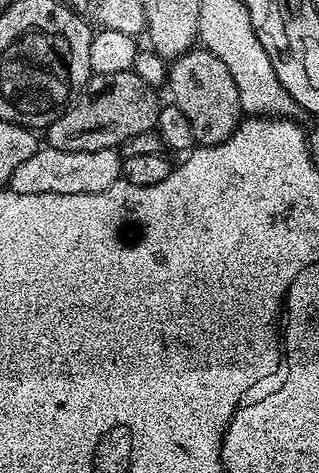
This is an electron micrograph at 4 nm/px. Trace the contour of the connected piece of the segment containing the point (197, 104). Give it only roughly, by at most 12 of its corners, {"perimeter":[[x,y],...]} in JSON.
{"perimeter":[[204,47],[170,64],[172,104],[200,146],[243,119],[231,71]]}

